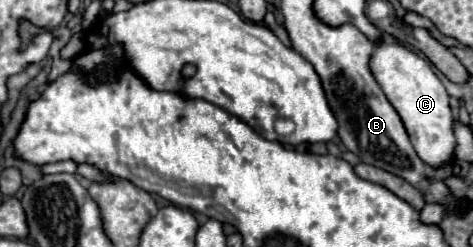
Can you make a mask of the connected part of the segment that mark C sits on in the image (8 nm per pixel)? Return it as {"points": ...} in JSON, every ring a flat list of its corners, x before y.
{"points":[[381,42,375,46,371,58,371,72,375,74,379,86,383,88,397,114,401,116,401,122,411,138,417,156,431,168,443,168,453,162,457,150,453,134,455,118,449,106,449,94,443,88,441,80,435,76,429,62,399,44]]}

